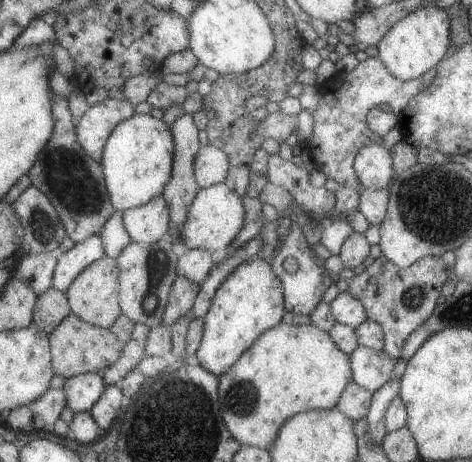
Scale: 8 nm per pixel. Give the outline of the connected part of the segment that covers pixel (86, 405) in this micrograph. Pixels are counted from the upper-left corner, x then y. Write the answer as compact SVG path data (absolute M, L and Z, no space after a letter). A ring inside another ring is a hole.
M103 372L67 378L64 388L69 396L69 407L75 413L92 411L96 403L106 395L108 386Z

